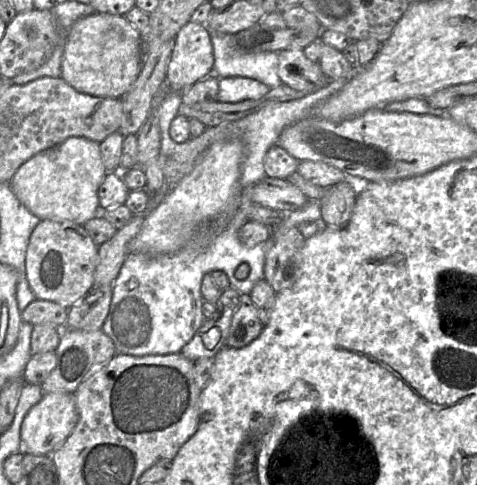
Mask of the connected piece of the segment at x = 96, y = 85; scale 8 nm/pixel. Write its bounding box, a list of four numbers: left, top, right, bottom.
[61,12,143,98]

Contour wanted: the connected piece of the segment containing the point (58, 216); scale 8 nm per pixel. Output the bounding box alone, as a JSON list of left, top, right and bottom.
[9,137,107,225]

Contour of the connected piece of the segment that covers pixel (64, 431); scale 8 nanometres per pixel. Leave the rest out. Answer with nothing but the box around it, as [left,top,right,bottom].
[21,392,78,455]

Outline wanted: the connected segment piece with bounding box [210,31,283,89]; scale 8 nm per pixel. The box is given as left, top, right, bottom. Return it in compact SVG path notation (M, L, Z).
M210 31L213 45L214 67L213 73L219 78L225 77L247 77L258 80L270 89L283 85L278 76L279 52L245 53L236 45L235 34L222 34Z

